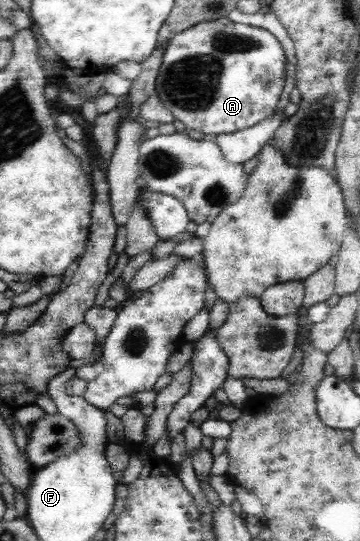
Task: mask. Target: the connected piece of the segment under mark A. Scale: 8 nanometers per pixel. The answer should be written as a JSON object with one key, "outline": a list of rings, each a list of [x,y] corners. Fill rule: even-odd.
{"outline":[[[228,17],[205,20],[172,36],[164,47],[156,79],[156,95],[165,109],[188,129],[207,137],[230,134],[251,127],[273,114],[284,86],[286,54],[277,36],[267,28],[232,23]]]}

